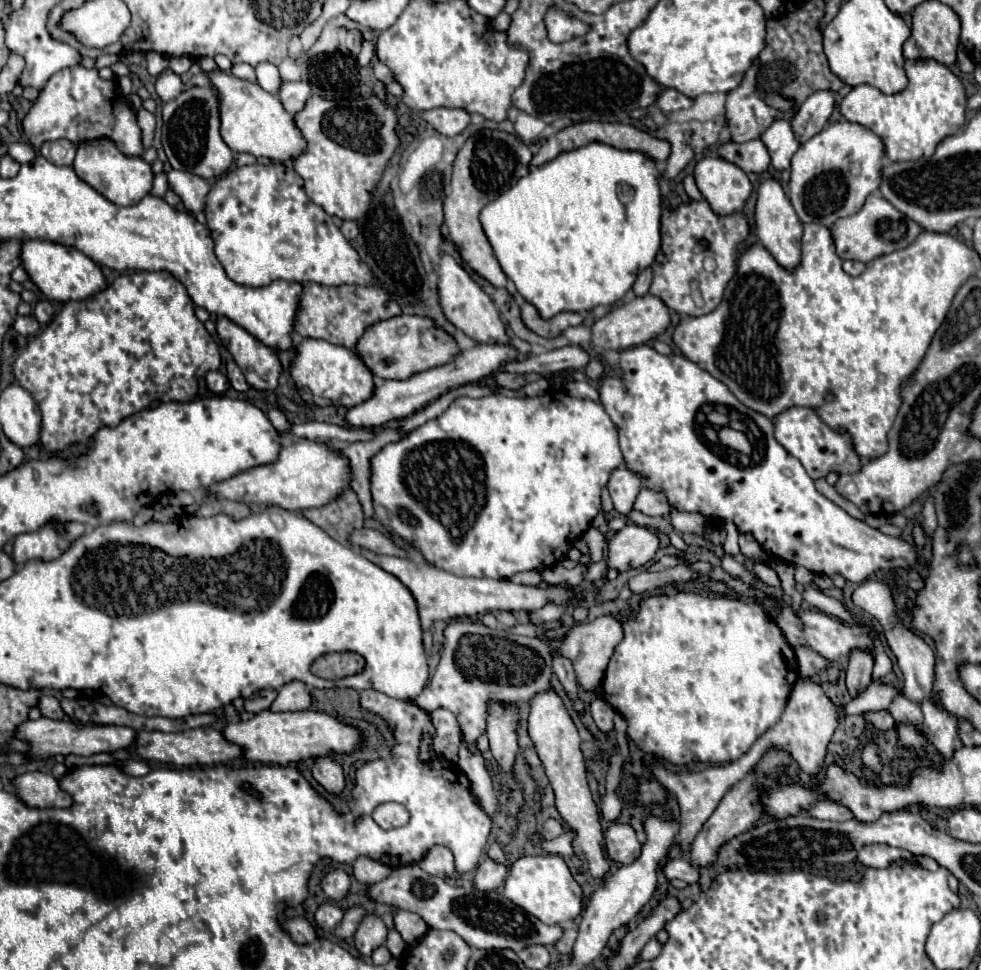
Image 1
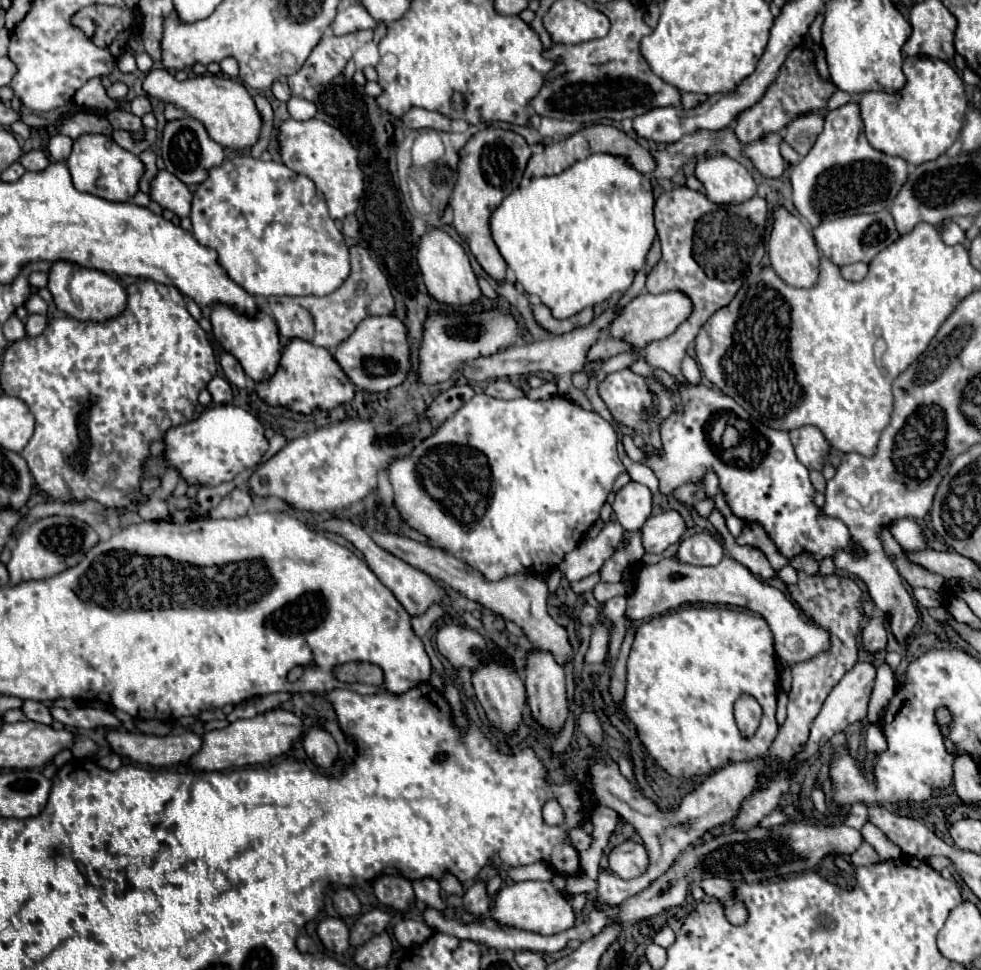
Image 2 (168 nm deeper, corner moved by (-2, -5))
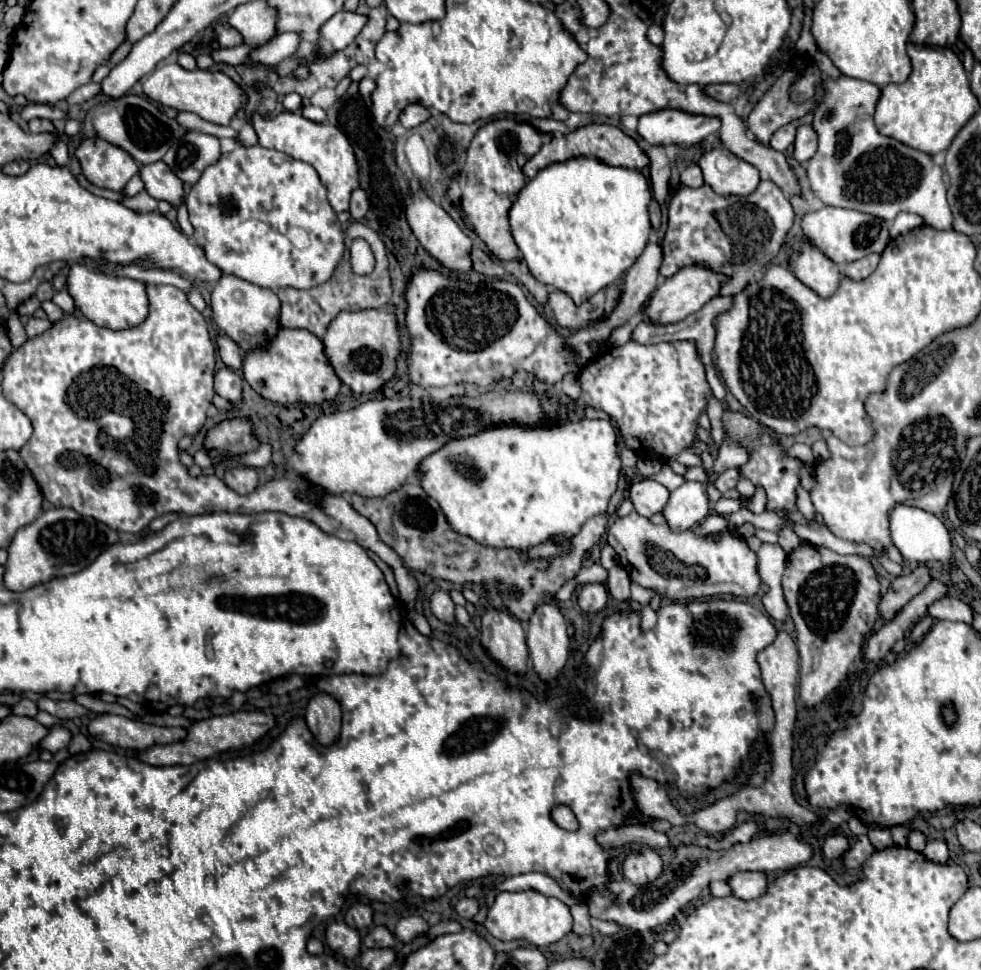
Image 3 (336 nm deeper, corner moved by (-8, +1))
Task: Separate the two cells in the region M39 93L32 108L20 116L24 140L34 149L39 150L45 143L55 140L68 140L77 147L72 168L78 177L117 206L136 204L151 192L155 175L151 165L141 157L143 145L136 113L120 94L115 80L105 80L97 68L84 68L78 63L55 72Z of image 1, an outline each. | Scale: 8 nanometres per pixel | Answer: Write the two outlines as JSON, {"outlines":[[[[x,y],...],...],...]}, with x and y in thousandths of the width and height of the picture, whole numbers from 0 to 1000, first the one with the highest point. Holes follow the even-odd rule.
{"outlines":[[[[80,67],[56,74],[35,103],[33,111],[20,120],[24,144],[35,154],[56,144],[69,144],[78,152],[83,146],[111,143],[126,161],[144,161],[144,135],[138,113],[120,93],[117,82],[107,82],[99,70]]],[[[96,143],[78,151],[73,173],[88,190],[119,212],[143,208],[156,194],[158,180],[144,161],[126,161],[111,143]]]]}

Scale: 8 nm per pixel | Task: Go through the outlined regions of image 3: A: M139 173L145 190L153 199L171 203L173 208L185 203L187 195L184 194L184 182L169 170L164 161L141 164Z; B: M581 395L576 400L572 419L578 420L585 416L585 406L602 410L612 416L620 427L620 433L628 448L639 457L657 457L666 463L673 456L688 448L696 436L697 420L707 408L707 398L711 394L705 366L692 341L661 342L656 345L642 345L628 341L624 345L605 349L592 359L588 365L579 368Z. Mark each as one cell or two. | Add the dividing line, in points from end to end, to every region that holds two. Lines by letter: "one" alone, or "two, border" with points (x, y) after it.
A: one
B: one

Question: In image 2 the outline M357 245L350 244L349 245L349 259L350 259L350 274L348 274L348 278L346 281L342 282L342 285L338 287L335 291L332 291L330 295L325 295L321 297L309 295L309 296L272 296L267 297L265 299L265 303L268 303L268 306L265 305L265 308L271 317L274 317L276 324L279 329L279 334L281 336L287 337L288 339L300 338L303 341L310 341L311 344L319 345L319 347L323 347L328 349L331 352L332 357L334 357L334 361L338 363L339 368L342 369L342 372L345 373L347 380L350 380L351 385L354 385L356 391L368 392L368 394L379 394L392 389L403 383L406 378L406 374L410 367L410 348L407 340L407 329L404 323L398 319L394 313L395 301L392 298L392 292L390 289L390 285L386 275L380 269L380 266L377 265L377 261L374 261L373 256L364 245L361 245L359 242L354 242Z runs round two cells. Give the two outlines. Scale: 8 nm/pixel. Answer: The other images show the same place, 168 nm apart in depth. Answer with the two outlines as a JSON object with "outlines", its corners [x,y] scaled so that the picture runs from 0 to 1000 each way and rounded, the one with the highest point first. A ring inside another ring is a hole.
{"outlines":[[[[361,249],[364,253],[356,253],[356,267],[357,267],[357,282],[353,290],[349,291],[349,294],[341,300],[338,300],[336,304],[327,306],[315,304],[315,305],[277,305],[270,308],[270,318],[276,327],[279,327],[286,346],[294,349],[306,348],[309,352],[316,352],[317,355],[325,356],[339,363],[341,357],[347,353],[355,348],[364,335],[377,325],[381,326],[396,326],[402,323],[403,310],[400,307],[400,301],[393,284],[384,273],[384,269],[381,269],[380,264],[371,253],[366,249]]],[[[403,325],[373,327],[361,342],[341,357],[340,372],[352,385],[363,403],[386,406],[411,395],[418,378],[415,339]]]]}

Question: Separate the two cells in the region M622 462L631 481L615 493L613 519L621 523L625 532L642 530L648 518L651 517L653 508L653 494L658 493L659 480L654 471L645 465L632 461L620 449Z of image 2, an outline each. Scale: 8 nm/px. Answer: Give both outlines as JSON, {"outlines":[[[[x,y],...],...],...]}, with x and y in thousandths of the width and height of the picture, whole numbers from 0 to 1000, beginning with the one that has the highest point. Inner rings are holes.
{"outlines":[[[[632,463],[632,469],[634,469],[636,482],[638,488],[642,490],[642,494],[648,498],[654,498],[654,500],[659,500],[665,509],[671,508],[672,495],[671,492],[669,492],[667,486],[665,486],[665,484],[663,484],[663,481],[656,477],[644,475],[644,473],[638,471],[638,469],[634,467],[634,463]]],[[[641,496],[632,506],[627,508],[625,535],[633,539],[637,548],[654,546],[661,534],[664,533],[666,524],[666,509],[654,498]]]]}

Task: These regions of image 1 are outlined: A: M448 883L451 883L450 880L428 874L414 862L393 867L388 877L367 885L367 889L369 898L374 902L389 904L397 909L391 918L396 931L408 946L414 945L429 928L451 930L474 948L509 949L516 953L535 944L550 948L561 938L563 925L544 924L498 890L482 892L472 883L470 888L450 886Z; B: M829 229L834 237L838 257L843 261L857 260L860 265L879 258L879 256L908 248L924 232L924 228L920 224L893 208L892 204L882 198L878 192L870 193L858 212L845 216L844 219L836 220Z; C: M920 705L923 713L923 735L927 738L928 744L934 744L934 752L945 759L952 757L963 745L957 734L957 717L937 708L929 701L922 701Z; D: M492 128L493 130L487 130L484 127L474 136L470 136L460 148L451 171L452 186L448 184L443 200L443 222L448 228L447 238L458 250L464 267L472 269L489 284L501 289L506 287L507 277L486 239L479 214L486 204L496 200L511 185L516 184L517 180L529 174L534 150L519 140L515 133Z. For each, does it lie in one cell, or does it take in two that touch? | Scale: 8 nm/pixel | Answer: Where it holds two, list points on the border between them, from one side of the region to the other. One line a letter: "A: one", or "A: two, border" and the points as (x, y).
A: two, border (397, 909), (414, 911), (429, 927)
B: one
C: one
D: one

